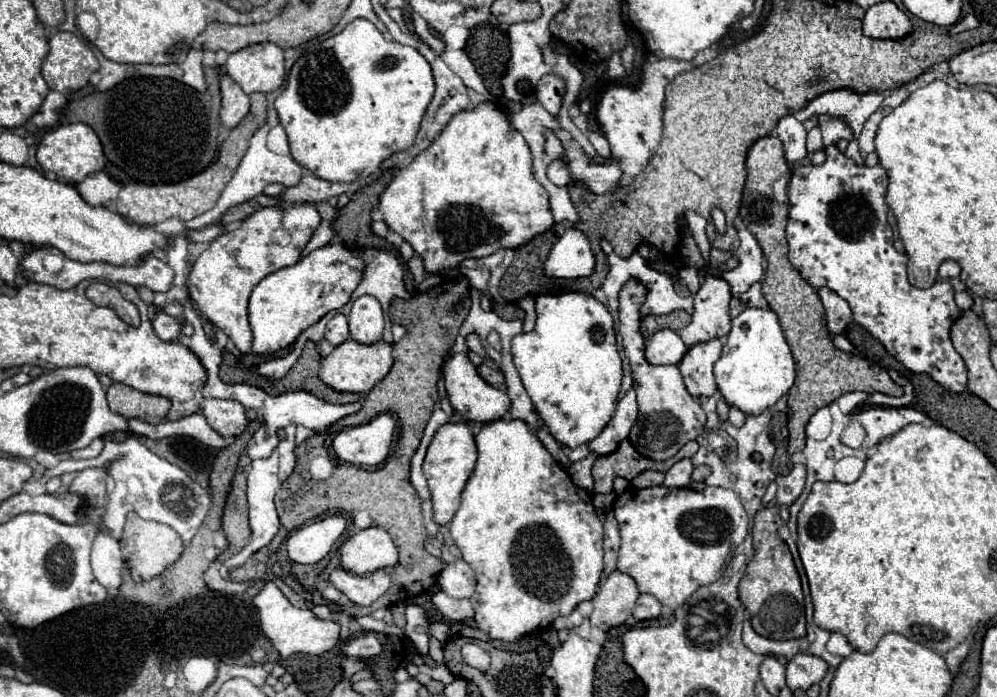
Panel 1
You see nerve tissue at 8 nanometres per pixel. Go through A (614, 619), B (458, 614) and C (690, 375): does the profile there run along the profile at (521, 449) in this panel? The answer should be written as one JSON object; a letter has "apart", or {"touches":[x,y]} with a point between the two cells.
{"A":{"touches":[596,591]},"B":{"touches":[472,608]},"C":"apart"}

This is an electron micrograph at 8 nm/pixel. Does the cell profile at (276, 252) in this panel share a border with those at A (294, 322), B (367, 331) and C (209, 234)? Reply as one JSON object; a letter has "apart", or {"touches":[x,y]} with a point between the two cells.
{"A":{"touches":[250,294]},"B":"apart","C":{"touches":[216,236]}}

